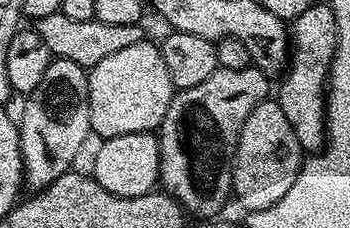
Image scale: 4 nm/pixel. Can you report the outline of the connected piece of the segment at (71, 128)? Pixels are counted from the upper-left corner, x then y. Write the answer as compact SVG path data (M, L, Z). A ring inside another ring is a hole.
M54 58L44 72L44 80L36 84L31 94L25 95L22 122L17 123L22 176L31 191L43 190L52 180L71 173L74 157L82 150L86 137L91 137L90 101L88 100L87 67L72 60Z

